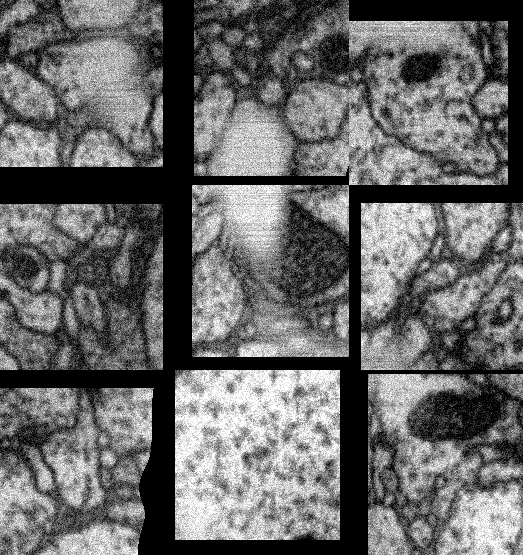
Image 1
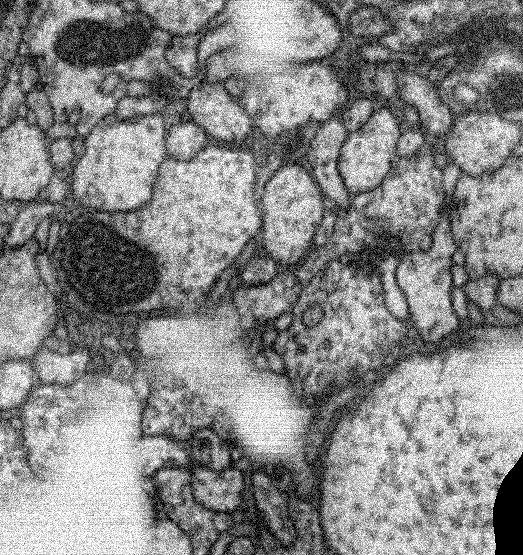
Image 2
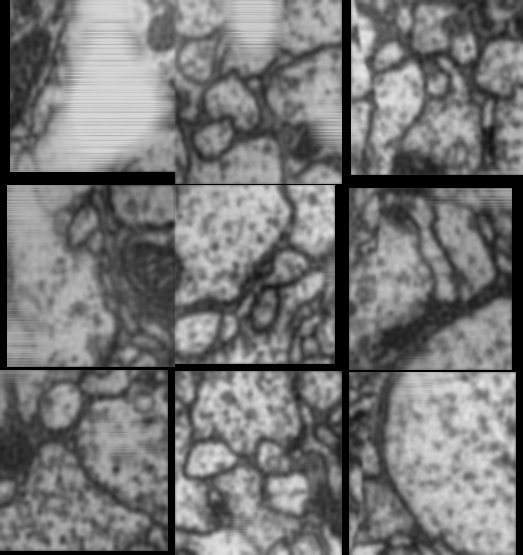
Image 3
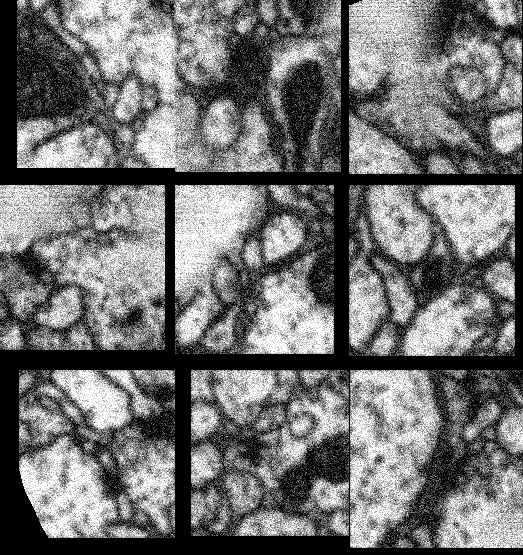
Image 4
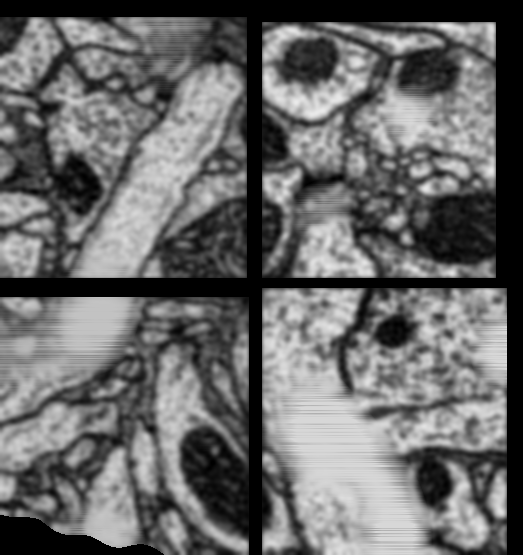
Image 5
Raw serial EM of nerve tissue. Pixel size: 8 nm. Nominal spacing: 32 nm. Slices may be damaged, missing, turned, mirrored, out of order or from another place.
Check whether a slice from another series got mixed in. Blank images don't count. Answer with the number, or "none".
5

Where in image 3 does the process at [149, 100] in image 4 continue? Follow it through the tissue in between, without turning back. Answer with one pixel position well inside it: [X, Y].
[64, 219]

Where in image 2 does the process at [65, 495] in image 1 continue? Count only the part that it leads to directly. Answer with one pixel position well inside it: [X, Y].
[425, 278]

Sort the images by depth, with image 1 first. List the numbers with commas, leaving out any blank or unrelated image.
1, 2, 4, 3

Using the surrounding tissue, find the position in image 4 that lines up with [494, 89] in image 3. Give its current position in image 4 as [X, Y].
[125, 530]

